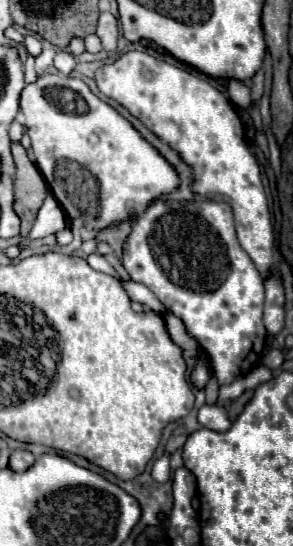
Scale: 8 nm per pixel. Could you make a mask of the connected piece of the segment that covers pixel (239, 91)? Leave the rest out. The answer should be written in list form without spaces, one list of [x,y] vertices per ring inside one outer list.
[[[230,80],[228,82],[229,99],[238,107],[247,110],[251,103],[250,89],[238,80]]]

